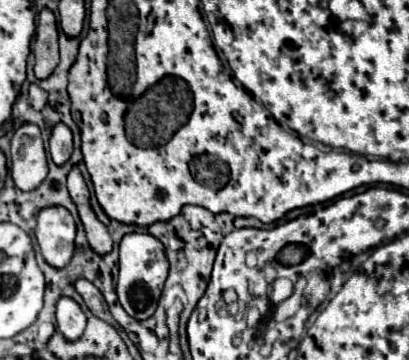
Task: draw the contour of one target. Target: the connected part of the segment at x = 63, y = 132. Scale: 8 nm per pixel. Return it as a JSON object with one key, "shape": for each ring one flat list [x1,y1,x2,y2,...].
{"shape":[[57,123,53,127,53,133,51,133,51,139,49,139,49,153,51,153,51,159,57,163,57,165,63,165,69,157,71,157,71,151,73,151,73,139,71,139,71,131,65,123]]}

